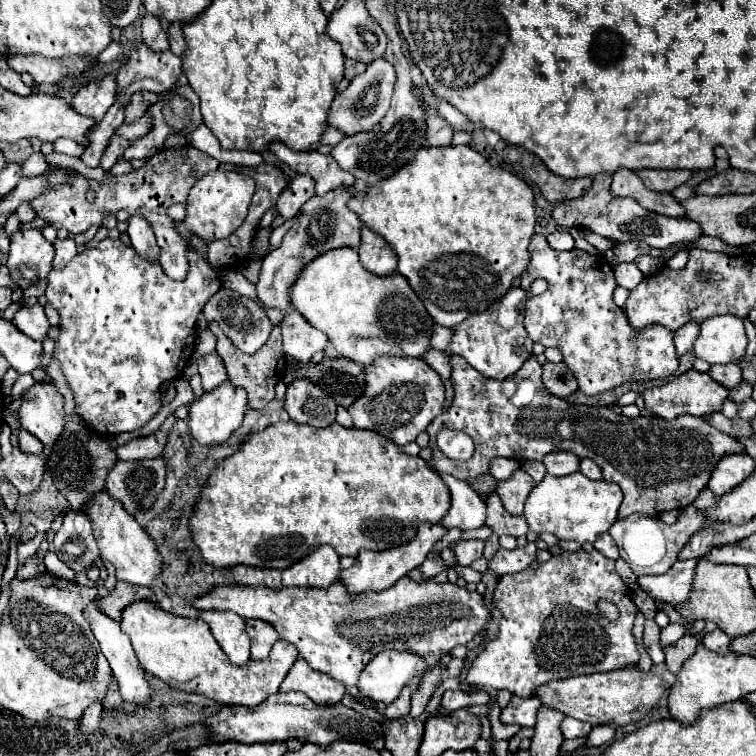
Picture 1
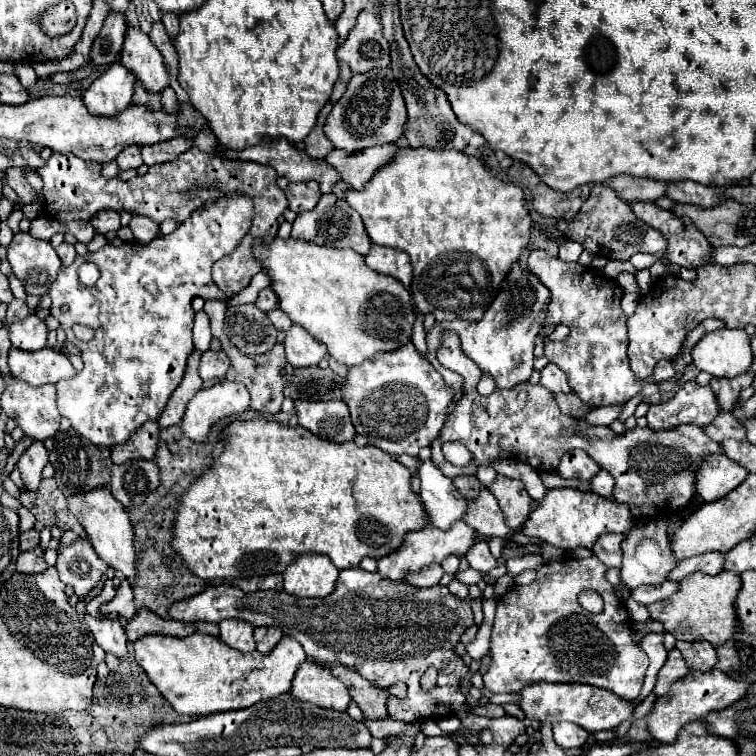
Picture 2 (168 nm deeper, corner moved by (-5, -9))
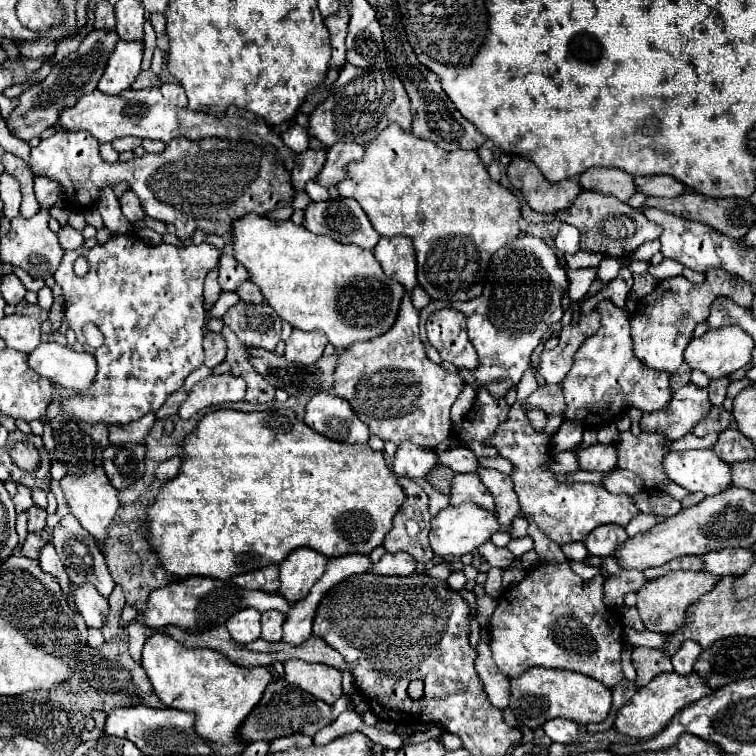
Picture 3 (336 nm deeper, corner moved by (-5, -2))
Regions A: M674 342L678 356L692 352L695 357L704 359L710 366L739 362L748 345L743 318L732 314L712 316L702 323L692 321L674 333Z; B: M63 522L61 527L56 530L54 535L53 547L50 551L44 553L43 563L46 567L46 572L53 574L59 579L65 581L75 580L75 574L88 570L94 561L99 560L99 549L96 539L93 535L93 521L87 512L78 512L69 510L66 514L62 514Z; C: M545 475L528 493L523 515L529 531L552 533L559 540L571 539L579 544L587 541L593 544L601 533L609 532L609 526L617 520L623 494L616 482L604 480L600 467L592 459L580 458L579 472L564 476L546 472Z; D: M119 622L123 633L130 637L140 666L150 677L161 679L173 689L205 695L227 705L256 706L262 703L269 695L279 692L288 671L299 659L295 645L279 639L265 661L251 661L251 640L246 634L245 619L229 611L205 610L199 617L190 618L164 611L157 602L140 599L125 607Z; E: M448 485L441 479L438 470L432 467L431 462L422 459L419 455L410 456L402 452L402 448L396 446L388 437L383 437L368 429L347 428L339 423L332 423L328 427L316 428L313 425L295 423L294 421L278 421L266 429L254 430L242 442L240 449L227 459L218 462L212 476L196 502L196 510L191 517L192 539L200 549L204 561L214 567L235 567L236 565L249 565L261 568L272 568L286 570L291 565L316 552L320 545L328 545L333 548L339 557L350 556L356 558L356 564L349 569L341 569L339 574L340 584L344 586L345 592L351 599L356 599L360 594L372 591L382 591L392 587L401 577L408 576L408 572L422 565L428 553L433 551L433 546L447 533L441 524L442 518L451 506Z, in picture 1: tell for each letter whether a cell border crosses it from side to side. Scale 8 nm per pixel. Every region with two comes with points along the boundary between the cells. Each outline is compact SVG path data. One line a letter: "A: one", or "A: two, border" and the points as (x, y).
A: two, border (699, 323), (698, 334), (693, 342), (692, 351)
B: two, border (51, 548), (63, 561), (75, 573)
C: two, border (579, 472), (589, 478), (603, 478)
D: two, border (199, 617), (207, 624), (216, 643), (233, 664), (242, 666), (249, 659)
E: two, border (440, 523), (425, 521), (409, 542), (383, 550), (362, 549), (355, 557)

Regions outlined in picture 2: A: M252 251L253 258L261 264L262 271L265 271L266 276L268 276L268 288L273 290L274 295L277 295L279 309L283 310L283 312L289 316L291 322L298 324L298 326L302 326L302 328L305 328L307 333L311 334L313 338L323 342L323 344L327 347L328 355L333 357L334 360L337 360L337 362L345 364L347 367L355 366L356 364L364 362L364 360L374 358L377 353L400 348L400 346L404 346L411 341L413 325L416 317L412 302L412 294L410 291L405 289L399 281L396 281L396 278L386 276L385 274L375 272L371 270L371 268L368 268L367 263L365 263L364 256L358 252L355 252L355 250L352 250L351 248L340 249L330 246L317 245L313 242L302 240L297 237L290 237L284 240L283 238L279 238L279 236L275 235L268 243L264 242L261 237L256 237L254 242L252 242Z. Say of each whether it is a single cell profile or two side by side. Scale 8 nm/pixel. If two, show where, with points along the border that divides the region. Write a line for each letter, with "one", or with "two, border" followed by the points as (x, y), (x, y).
A: one

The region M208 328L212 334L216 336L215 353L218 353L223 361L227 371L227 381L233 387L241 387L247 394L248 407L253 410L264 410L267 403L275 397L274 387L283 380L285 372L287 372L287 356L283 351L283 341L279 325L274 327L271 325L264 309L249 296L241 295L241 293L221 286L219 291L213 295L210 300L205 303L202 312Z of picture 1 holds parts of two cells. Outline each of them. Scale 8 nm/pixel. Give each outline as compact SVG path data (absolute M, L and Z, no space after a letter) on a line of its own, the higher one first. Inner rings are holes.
M221 286L219 291L205 303L201 313L204 314L206 323L218 324L228 340L247 354L257 353L265 345L273 329L264 309L254 299L230 290L226 286Z
M208 324L208 328L212 334L216 336L215 353L218 353L223 361L227 371L227 381L233 387L241 387L247 394L248 407L253 410L264 410L267 403L272 401L275 397L274 387L283 380L285 372L287 372L287 356L283 351L283 341L279 325L275 325L270 332L270 336L265 345L257 351L257 353L247 354L228 340L226 334L220 329L218 324Z

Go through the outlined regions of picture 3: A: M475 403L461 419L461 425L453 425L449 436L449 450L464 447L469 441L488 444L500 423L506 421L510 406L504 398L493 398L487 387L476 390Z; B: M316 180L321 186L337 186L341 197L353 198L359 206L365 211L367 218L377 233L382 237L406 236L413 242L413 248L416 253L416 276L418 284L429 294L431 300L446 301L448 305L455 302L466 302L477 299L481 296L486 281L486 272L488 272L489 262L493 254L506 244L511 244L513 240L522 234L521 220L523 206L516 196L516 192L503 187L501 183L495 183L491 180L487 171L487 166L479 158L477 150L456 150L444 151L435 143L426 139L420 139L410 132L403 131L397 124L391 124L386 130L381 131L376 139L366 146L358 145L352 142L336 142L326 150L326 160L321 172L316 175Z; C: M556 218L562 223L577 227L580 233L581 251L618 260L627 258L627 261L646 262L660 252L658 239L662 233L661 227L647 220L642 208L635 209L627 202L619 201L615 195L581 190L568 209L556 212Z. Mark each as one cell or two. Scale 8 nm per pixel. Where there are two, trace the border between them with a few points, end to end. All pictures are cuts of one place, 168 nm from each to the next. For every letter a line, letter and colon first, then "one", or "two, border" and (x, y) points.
A: one
B: two, border (366, 146), (363, 157), (360, 160), (352, 161), (346, 167), (347, 176), (337, 185)
C: two, border (657, 240), (643, 242), (627, 257)

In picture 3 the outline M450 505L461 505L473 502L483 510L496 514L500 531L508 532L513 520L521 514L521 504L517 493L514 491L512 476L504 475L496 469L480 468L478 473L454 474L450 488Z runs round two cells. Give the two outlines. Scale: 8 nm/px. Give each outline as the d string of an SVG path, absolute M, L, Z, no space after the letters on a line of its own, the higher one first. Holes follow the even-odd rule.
M480 468L478 475L484 487L487 487L494 497L500 531L508 532L513 520L521 514L521 504L514 491L512 476L492 468Z
M478 473L454 474L450 488L450 505L473 502L483 510L496 514L494 497L479 479Z

